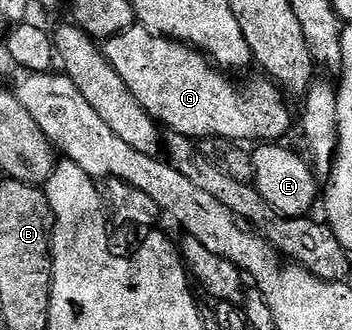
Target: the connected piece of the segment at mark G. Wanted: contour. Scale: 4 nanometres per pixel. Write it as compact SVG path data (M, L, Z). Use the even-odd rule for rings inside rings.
M134 23L119 35L108 38L104 42L103 52L111 67L119 71L119 79L127 83L127 91L131 91L131 95L139 99L141 106L152 115L158 126L166 130L194 139L222 137L238 143L277 143L292 125L294 128L295 113L293 117L288 103L285 102L286 94L276 81L260 79L261 81L253 81L240 89L235 82L228 81L225 78L228 76L204 53L191 45L174 41L171 37L160 37L140 23Z

